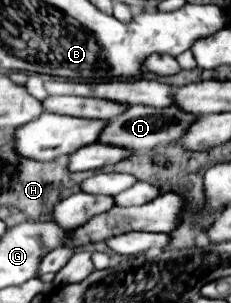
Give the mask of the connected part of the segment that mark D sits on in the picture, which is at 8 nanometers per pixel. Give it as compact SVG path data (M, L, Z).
M130 106L128 110L124 110L124 114L118 114L104 126L98 142L120 146L126 150L152 150L154 146L160 146L160 144L174 144L188 130L188 126L194 120L196 120L196 116L186 114L184 110L180 110L176 106L168 106L168 108Z

